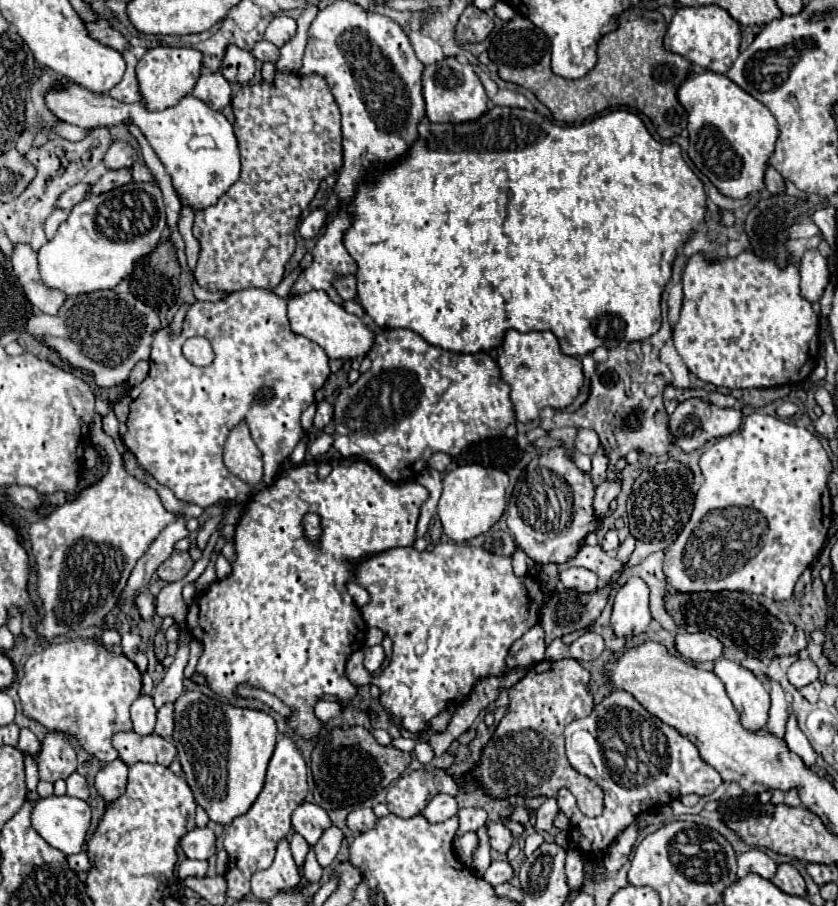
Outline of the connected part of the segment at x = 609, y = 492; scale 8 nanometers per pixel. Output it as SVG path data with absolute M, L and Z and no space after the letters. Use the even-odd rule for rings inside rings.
M619 479L615 483L601 483L597 489L595 489L595 497L593 497L593 515L597 515L597 519L603 519L605 513L609 511L609 503L617 497L621 489L621 483Z

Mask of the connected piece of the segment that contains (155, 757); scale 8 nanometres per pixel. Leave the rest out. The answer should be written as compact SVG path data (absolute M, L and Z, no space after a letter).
M121 731L113 735L113 747L119 751L119 757L127 765L145 761L145 763L159 763L169 767L177 757L177 749L173 741L161 739L159 735L143 737L137 735L135 731Z

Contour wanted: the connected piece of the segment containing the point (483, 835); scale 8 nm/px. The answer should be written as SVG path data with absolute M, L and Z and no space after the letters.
M481 827L479 831L476 832L477 837L479 839L479 847L475 851L473 856L474 866L470 866L472 871L477 875L477 877L483 877L485 871L490 866L490 842L489 837L487 835L487 827Z

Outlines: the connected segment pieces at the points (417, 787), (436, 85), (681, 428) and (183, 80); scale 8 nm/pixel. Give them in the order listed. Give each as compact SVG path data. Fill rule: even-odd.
M417 769L409 775L403 775L387 791L387 807L391 813L407 819L419 815L425 809L425 805L439 793L457 795L457 781L443 769Z
M447 57L425 67L423 95L431 123L467 123L479 119L487 111L487 93L481 79L475 75L469 63L459 63L455 57Z
M699 399L679 403L669 415L669 433L685 453L703 447L711 439L735 433L739 425L739 409L721 409Z
M155 47L149 49L137 63L137 81L141 101L149 111L161 111L173 107L189 95L201 75L201 53L197 49L187 47Z

